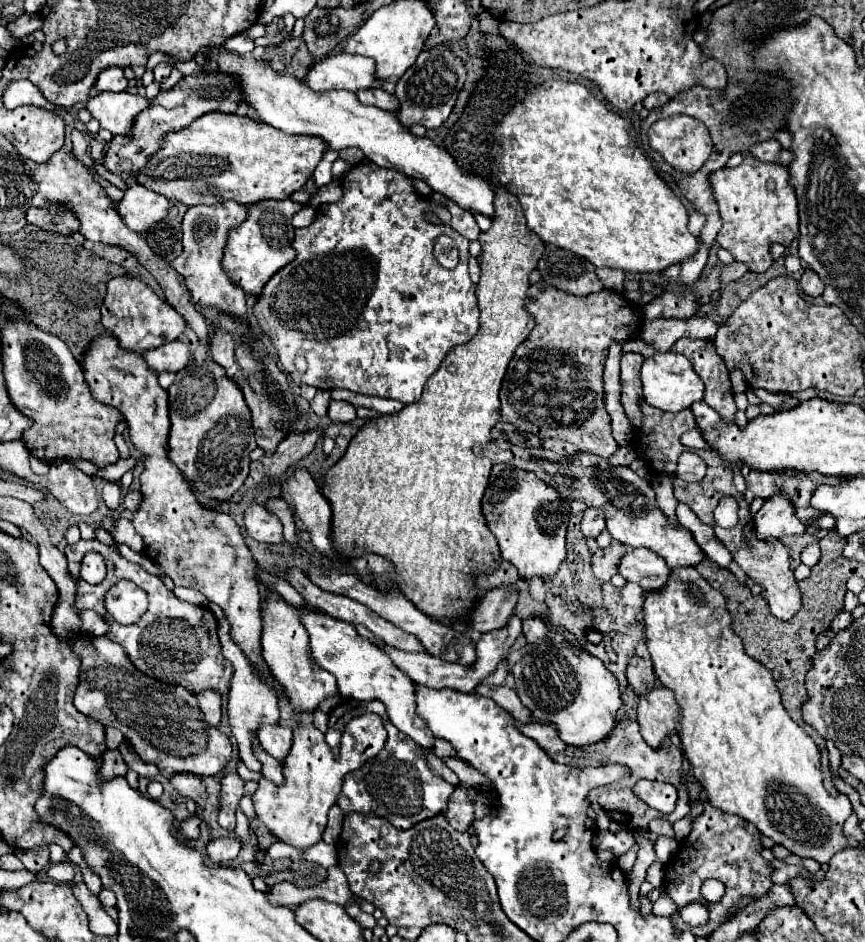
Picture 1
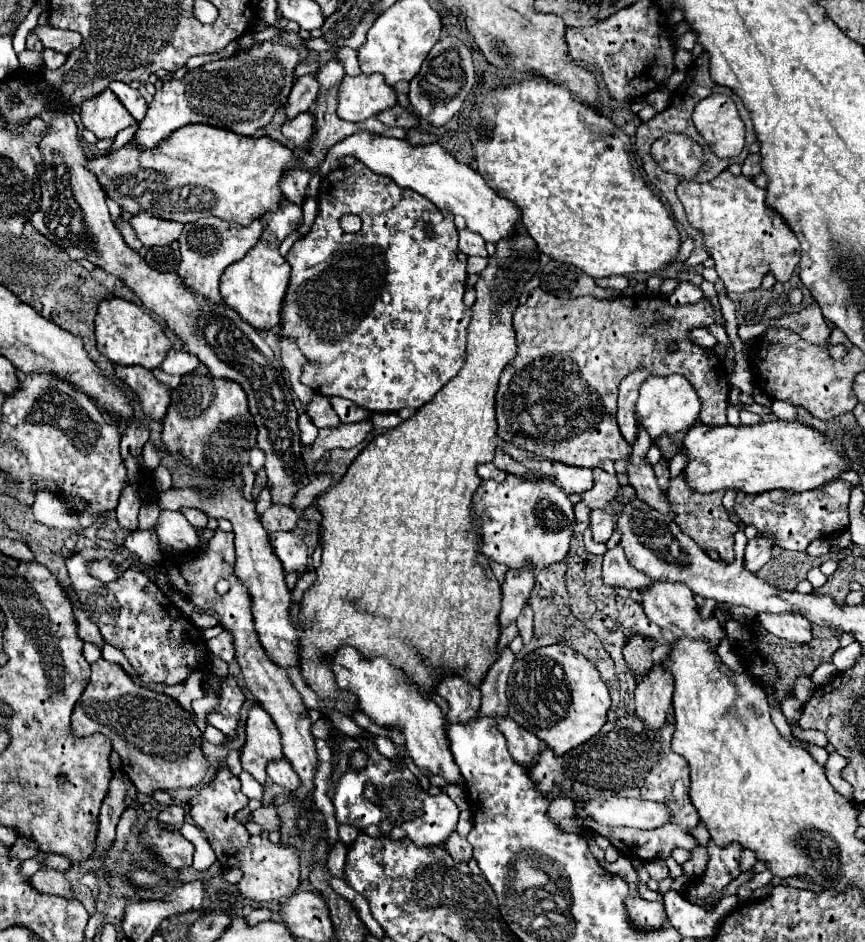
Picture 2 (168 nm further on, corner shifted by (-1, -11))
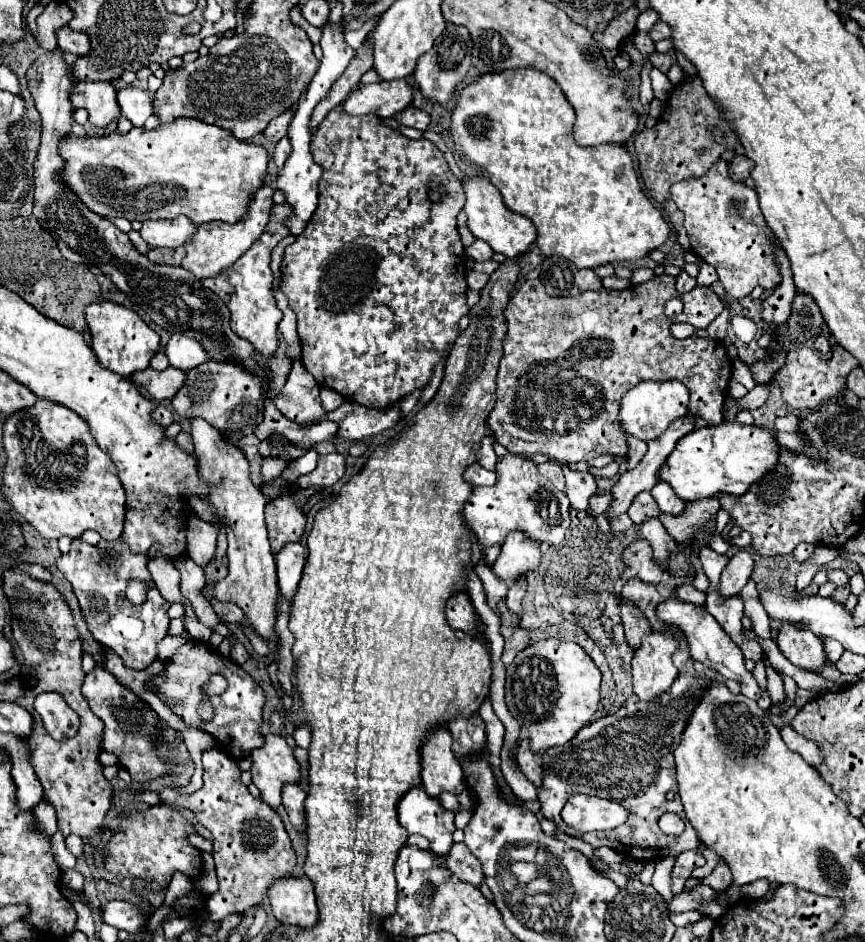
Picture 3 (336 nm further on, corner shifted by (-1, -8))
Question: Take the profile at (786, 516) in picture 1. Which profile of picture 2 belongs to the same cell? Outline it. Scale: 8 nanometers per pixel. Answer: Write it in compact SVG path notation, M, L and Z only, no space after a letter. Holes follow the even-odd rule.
M757 536L753 540L747 542L747 548L745 548L745 570L749 570L751 574L755 574L757 570L761 570L767 560L771 558L771 540L763 540L763 536Z

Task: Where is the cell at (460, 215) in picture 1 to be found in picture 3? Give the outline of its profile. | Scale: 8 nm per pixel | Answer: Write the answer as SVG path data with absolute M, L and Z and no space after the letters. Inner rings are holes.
M475 239L473 245L467 247L467 255L469 255L471 259L475 259L475 261L487 261L487 259L491 259L493 251L491 251L491 247L489 247L485 241Z

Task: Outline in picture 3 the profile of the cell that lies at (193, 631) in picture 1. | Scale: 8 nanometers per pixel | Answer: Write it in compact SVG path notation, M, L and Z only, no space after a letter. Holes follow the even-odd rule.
M75 539L71 543L71 551L57 559L57 569L73 585L73 591L81 605L81 613L95 641L117 651L127 667L147 669L157 659L157 645L169 635L169 603L161 597L159 589L149 577L149 571L145 567L149 561L147 555L123 551L115 559L115 563L109 563L115 567L107 567L107 563L103 563L103 555L105 549ZM129 581L143 581L149 587L147 601L143 601L143 605L131 605L131 601L127 601L125 587Z

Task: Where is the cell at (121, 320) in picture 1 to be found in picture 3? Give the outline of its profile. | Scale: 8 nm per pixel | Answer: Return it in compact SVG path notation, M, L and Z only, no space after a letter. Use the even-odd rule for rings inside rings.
M101 301L101 303L91 303L85 309L85 315L87 315L89 331L93 335L93 343L91 343L93 353L105 369L129 377L131 373L149 367L151 359L159 351L161 337L133 309L111 301Z

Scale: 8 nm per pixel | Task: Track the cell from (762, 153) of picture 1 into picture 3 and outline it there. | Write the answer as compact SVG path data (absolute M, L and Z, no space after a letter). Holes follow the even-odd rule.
M737 155L731 165L729 165L729 173L733 181L745 181L753 171L753 161L745 155Z

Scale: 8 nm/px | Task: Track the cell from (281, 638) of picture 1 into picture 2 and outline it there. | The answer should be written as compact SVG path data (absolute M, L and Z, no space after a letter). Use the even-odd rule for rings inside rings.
M169 488L159 494L157 500L161 510L179 510L179 508L197 508L205 512L209 518L225 518L233 526L235 534L235 576L247 586L247 592L251 596L251 614L254 618L255 630L259 634L259 641L265 646L267 656L275 660L275 664L283 668L299 666L299 632L295 624L291 624L289 616L289 602L291 594L285 586L285 572L281 566L281 560L271 550L269 532L261 526L259 514L255 510L255 502L247 500L239 488L227 488L227 490L205 490L205 488Z

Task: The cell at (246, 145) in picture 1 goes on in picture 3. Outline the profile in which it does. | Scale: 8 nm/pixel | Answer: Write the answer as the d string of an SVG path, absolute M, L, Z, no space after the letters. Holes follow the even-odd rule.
M175 119L173 123L167 123L165 127L159 125L157 129L145 131L139 127L133 127L129 133L119 135L119 133L111 133L109 137L67 137L61 141L59 145L59 153L65 159L65 169L63 169L63 179L65 183L79 195L79 199L97 215L101 217L125 217L129 221L147 221L147 219L175 219L179 215L189 217L195 225L199 223L207 223L207 221L225 221L225 223L239 223L247 217L247 209L253 201L253 195L263 187L265 177L267 177L267 163L269 163L269 155L267 149L255 143L247 143L247 141L239 141L237 137L231 137L231 133L227 133L227 129L219 129L215 125L207 125L199 119Z

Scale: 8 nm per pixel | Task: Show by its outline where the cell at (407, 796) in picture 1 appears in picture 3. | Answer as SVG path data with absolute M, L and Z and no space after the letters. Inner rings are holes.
M423 787L409 789L399 805L399 823L409 831L429 839L429 847L437 855L445 855L453 845L453 811L443 809L437 797L429 797Z

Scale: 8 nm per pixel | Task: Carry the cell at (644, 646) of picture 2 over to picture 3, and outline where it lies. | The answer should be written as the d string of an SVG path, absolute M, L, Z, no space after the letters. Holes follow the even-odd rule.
M629 601L621 603L621 621L625 625L625 639L627 639L627 643L629 643L631 649L639 649L641 637L645 637L647 633L653 633L651 623Z

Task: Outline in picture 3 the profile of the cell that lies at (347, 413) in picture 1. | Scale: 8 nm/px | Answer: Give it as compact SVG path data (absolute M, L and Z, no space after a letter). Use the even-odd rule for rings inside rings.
M301 361L293 363L285 387L275 397L275 405L287 419L295 423L315 423L327 415L319 399L319 385L305 371Z

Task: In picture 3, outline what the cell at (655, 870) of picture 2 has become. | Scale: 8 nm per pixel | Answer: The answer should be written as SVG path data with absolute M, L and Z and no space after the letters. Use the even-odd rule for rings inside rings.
M683 851L677 857L671 873L671 885L675 893L681 893L685 889L685 881L691 877L691 871L699 865L705 865L705 859L699 851Z

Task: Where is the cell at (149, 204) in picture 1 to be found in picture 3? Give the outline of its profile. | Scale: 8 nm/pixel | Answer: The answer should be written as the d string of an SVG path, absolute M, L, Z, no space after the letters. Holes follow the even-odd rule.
M175 217L175 219L159 219L159 221L143 221L141 237L151 247L169 247L175 249L183 245L189 235L195 231L195 223L191 223L187 217Z

